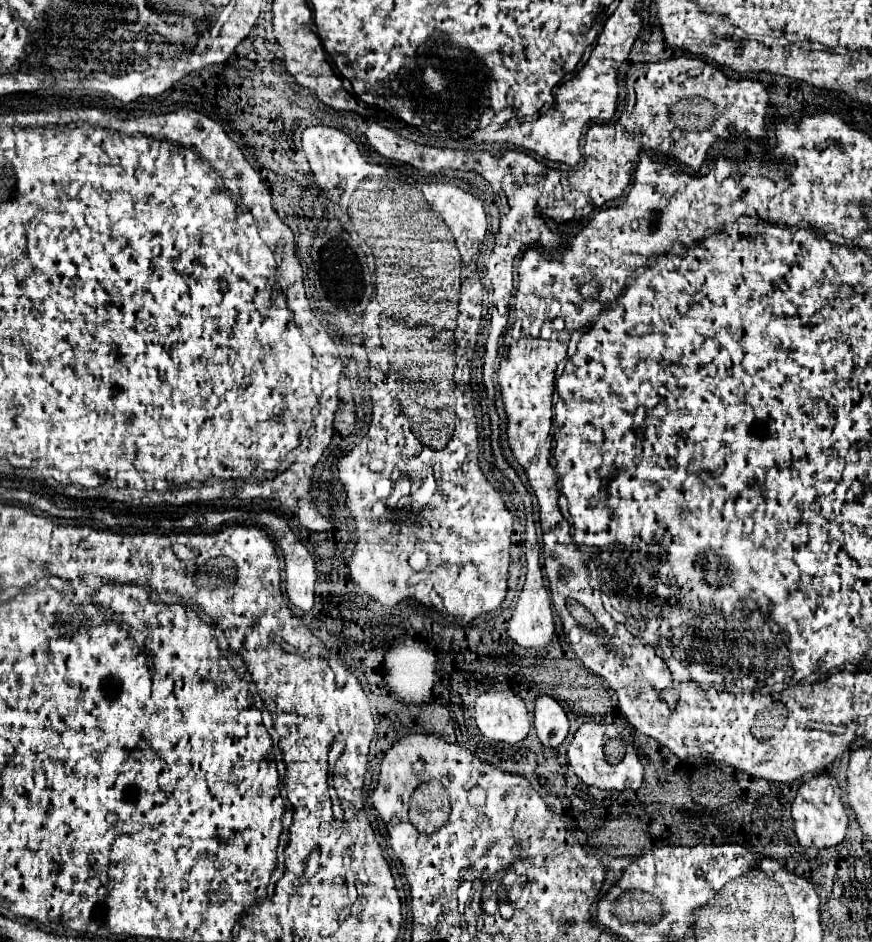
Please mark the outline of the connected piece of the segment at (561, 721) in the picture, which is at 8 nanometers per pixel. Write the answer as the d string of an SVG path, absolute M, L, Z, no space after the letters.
M543 695L535 701L535 729L539 741L547 747L559 747L569 733L567 713L549 695Z

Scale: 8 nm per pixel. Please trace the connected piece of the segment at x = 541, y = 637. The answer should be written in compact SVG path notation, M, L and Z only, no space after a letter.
M541 575L525 577L511 615L507 635L519 647L545 647L553 639L551 597L543 587Z

